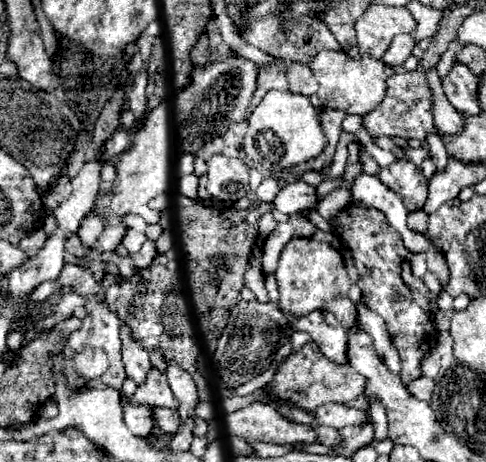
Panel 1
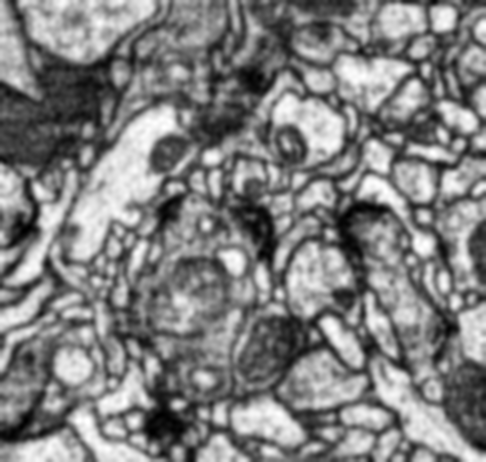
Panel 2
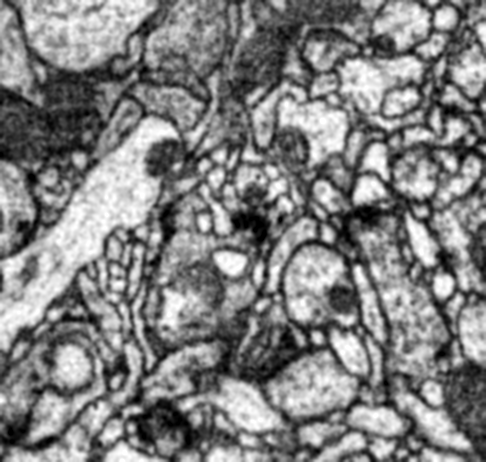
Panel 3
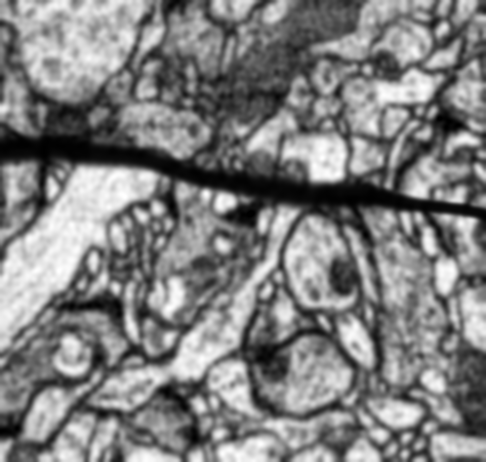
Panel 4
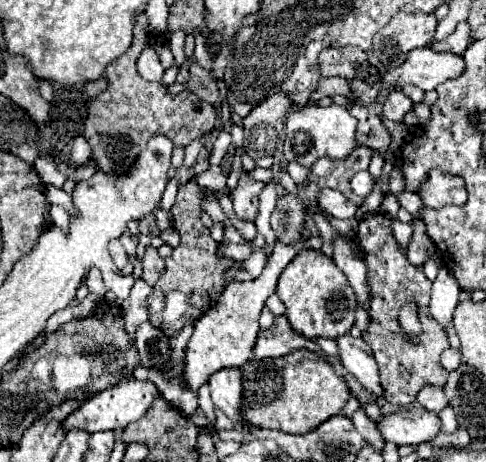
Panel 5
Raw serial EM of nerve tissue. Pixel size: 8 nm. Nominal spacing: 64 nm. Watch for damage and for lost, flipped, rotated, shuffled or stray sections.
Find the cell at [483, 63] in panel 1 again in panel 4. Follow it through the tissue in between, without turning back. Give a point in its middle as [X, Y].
[468, 92]

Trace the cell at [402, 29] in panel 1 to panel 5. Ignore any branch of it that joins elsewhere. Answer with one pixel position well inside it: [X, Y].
[405, 32]

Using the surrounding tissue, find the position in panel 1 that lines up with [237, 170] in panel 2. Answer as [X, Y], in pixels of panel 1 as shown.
[215, 173]

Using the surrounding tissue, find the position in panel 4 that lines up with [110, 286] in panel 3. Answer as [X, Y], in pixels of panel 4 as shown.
[111, 275]

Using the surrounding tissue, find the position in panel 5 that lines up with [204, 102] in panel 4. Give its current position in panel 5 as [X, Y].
[206, 83]

